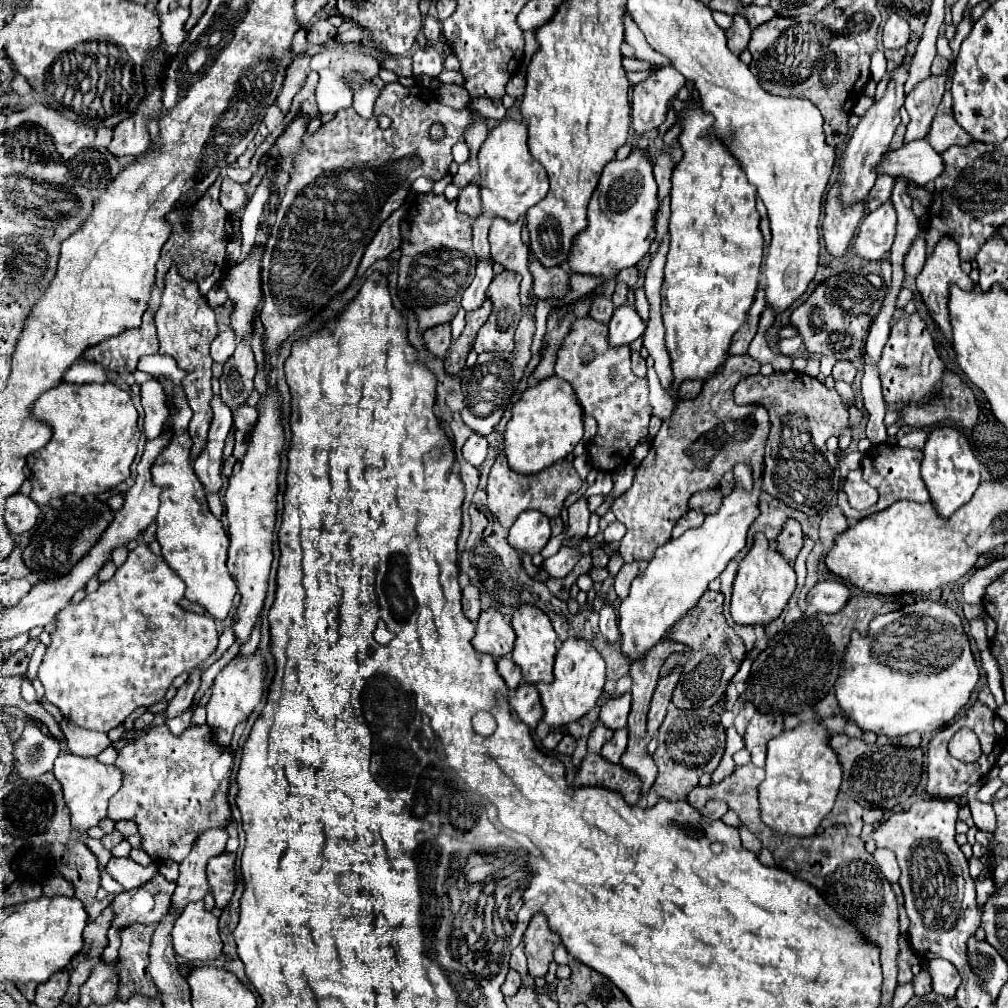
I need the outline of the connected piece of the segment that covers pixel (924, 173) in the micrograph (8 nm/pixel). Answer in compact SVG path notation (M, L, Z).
M913 140L911 144L905 144L899 150L887 152L875 166L877 176L879 172L891 178L903 176L925 186L943 172L943 160L927 140Z

